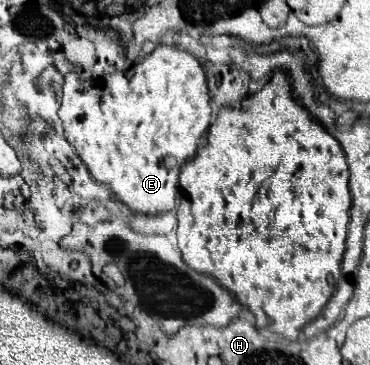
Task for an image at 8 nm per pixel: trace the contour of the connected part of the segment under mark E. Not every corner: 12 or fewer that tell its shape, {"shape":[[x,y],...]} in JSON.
{"shape":[[202,62],[64,76],[58,116],[132,212],[176,206],[212,118]]}

